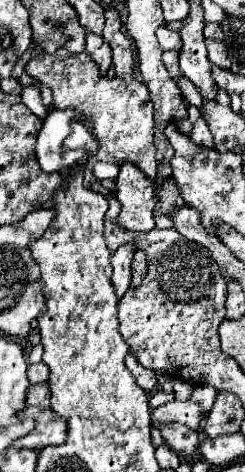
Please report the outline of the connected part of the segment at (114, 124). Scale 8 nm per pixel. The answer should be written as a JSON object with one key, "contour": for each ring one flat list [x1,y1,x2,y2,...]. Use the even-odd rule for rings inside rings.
{"contour":[[60,48,56,54,42,54,38,58,32,58,24,66,26,74,40,80,44,86,48,86,54,94,54,106,64,108,78,108,88,114,94,122,94,134,96,140,102,142,98,152,94,152,86,166,92,168,94,162,132,162,136,164,146,176,152,180,156,178,156,148,152,144,154,134,154,110,148,96,148,88,140,80,126,82,118,76,112,80,100,74,100,68,96,62,82,52,80,58,66,48]]}

